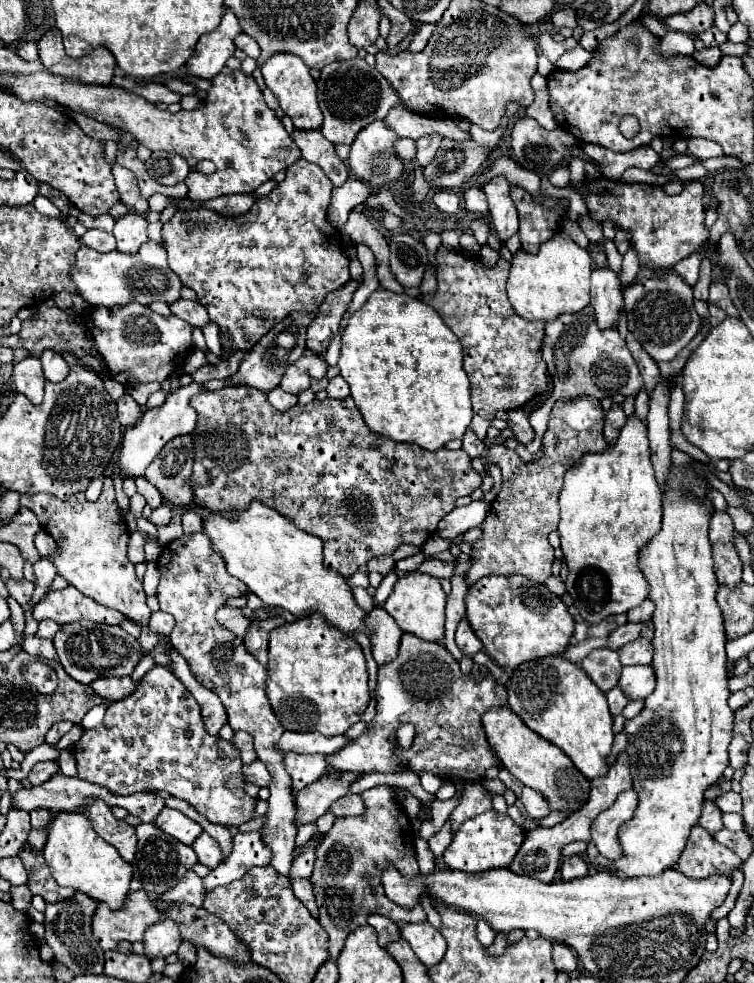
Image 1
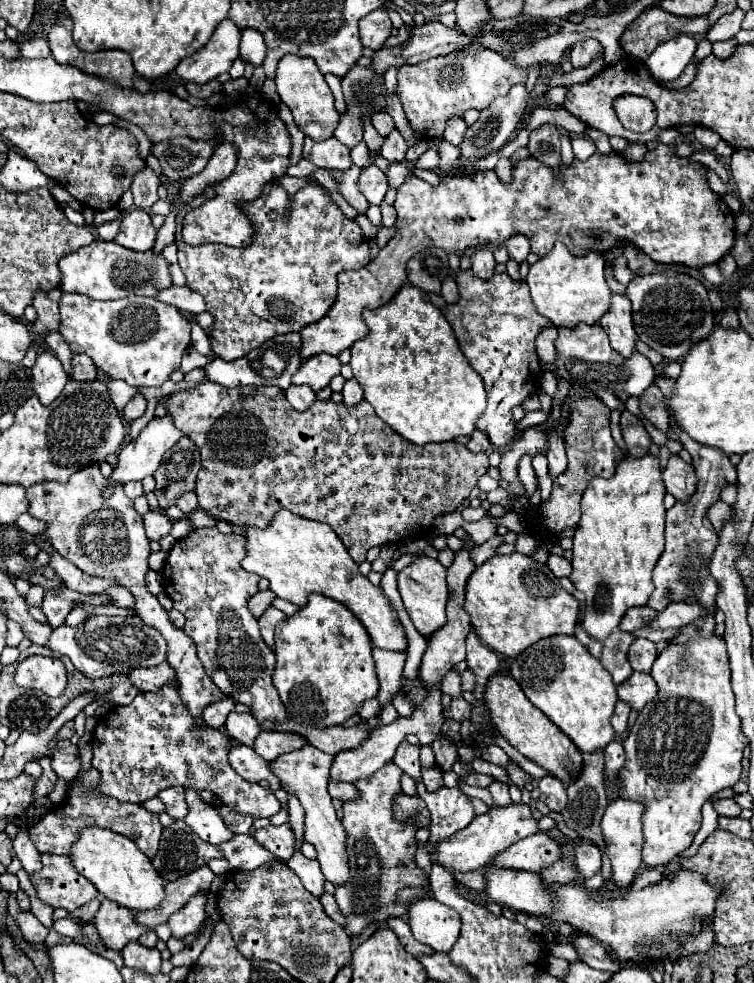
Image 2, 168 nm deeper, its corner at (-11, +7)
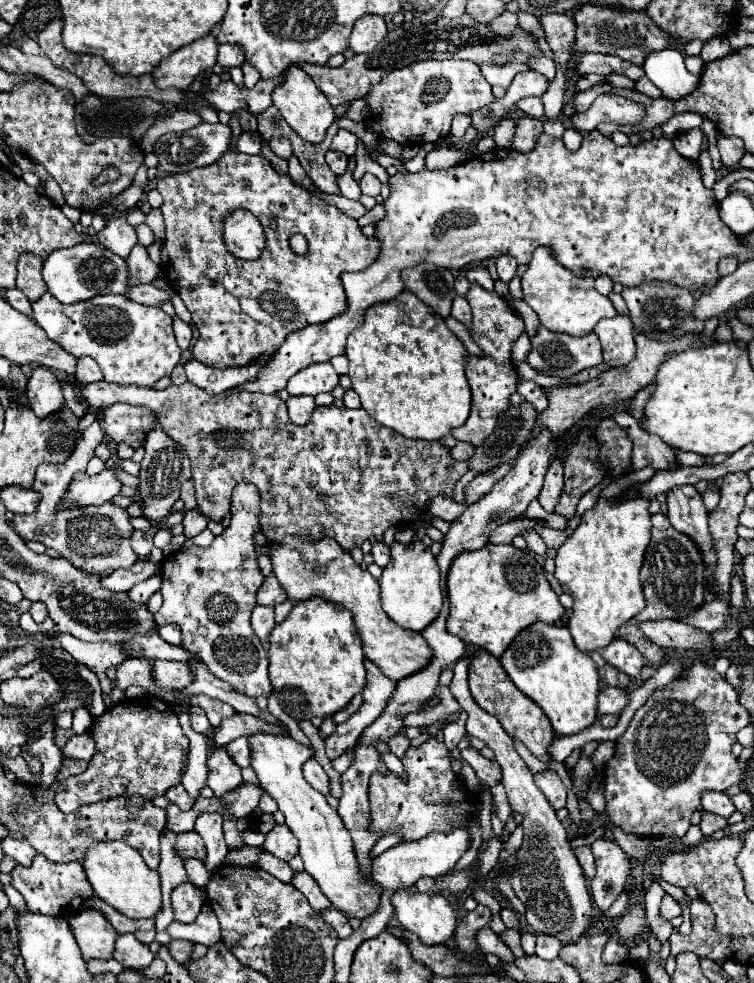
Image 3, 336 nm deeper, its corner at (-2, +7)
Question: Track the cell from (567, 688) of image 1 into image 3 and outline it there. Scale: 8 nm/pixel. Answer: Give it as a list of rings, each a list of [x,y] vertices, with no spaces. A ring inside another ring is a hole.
[[[530,624],[510,642],[500,662],[512,682],[546,712],[556,734],[572,736],[594,724],[600,690],[598,668],[588,654],[576,648],[566,626]]]

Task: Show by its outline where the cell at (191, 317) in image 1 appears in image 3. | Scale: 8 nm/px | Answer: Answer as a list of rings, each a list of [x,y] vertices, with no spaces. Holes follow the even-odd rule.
[[[154,284],[132,286],[126,296],[128,296],[132,302],[144,304],[144,306],[160,306],[160,302],[170,300],[170,294],[164,292],[164,290],[158,290]]]

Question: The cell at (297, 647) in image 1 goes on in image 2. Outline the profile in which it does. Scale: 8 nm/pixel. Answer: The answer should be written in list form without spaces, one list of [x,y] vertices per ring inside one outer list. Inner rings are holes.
[[[311,594],[307,606],[277,626],[275,656],[273,686],[287,708],[289,720],[301,726],[341,726],[359,712],[365,700],[379,692],[369,634],[343,604],[321,594]]]

